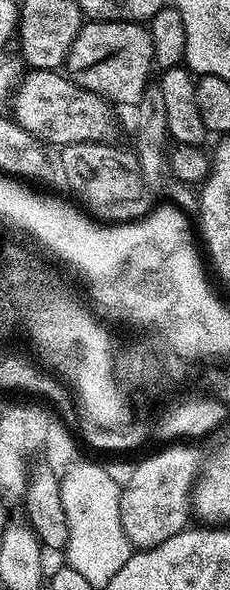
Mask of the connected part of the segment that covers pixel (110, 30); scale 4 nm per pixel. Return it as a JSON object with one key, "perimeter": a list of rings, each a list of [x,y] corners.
{"perimeter":[[[87,20],[77,32],[77,40],[73,40],[65,70],[71,81],[81,88],[99,94],[112,104],[120,102],[123,106],[135,108],[152,81],[154,66],[153,40],[146,25]]]}

